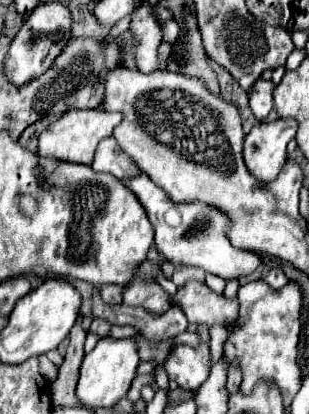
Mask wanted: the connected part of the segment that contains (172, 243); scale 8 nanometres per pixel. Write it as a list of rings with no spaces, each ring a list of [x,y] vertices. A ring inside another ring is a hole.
[[[145,173],[127,179],[127,187],[139,197],[143,209],[147,211],[147,217],[155,229],[155,247],[167,261],[175,265],[183,263],[201,267],[205,273],[217,275],[225,281],[247,277],[261,265],[259,255],[233,249],[227,237],[231,223],[227,221],[227,215],[219,213],[219,209],[211,209],[211,205],[203,205],[201,201],[193,201],[191,205],[173,203]]]

